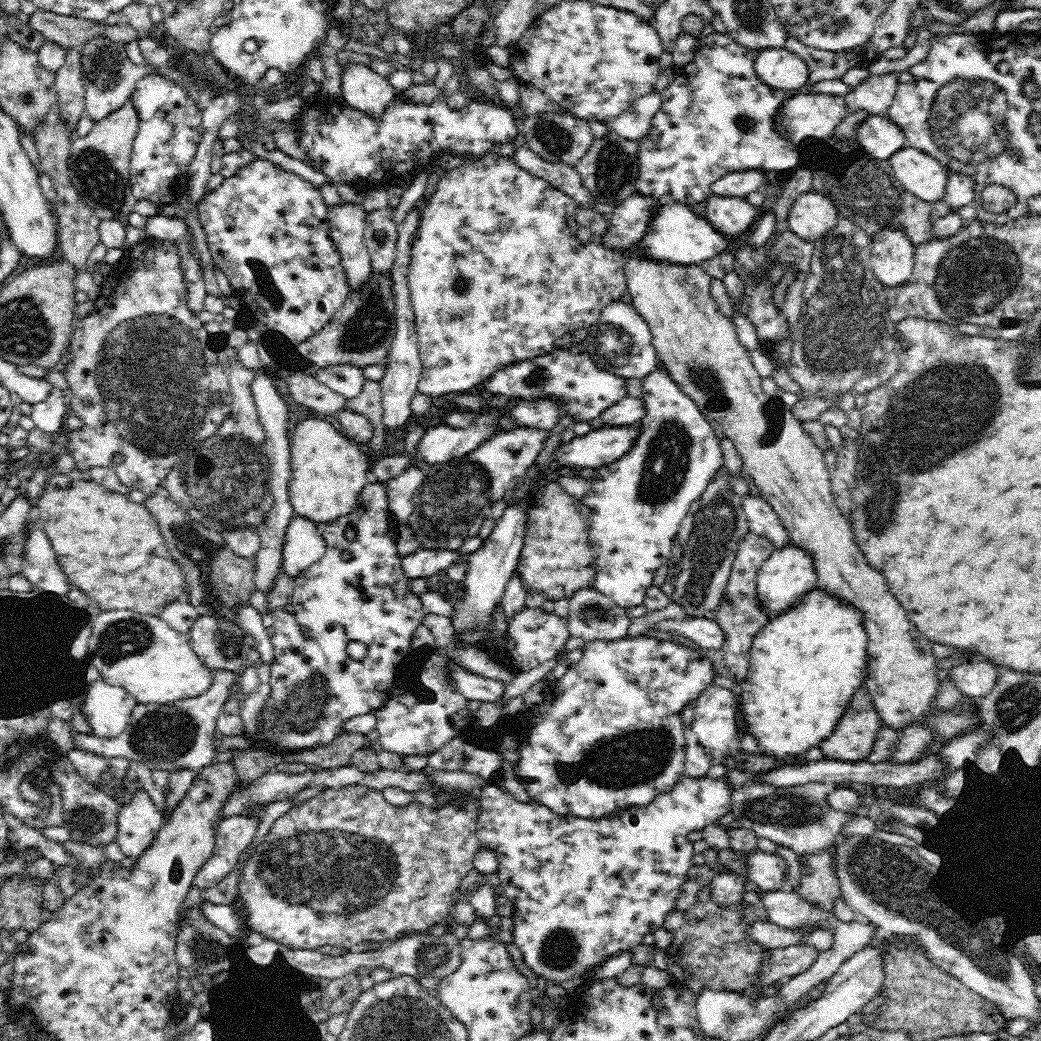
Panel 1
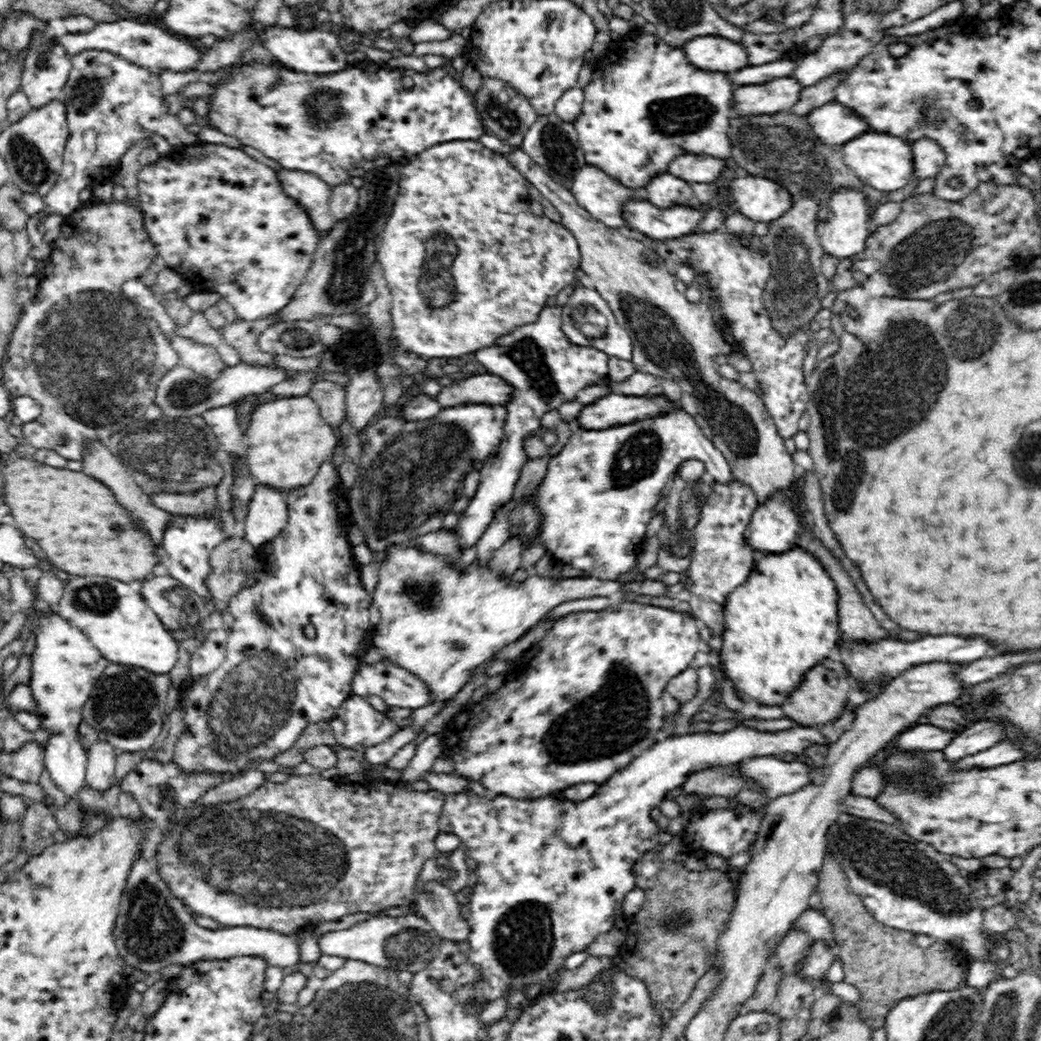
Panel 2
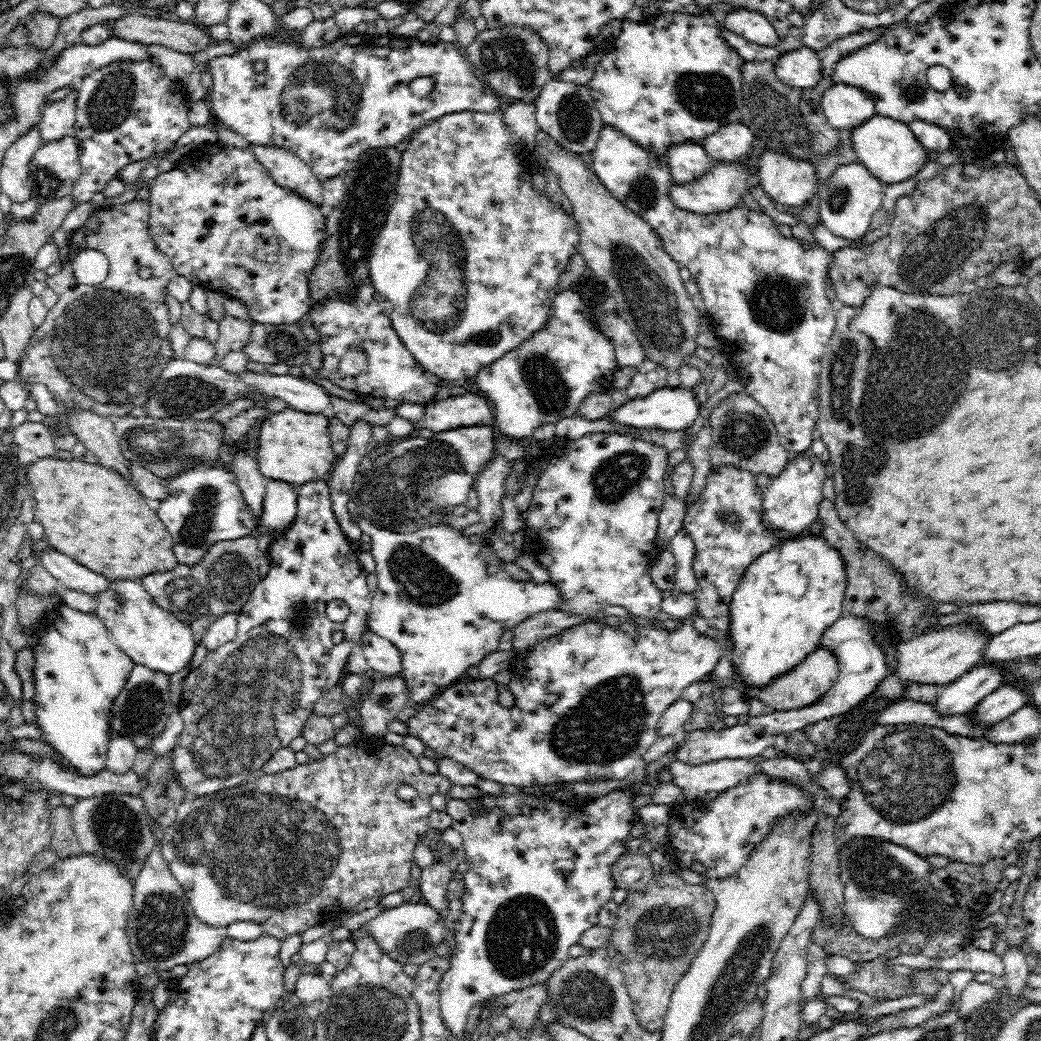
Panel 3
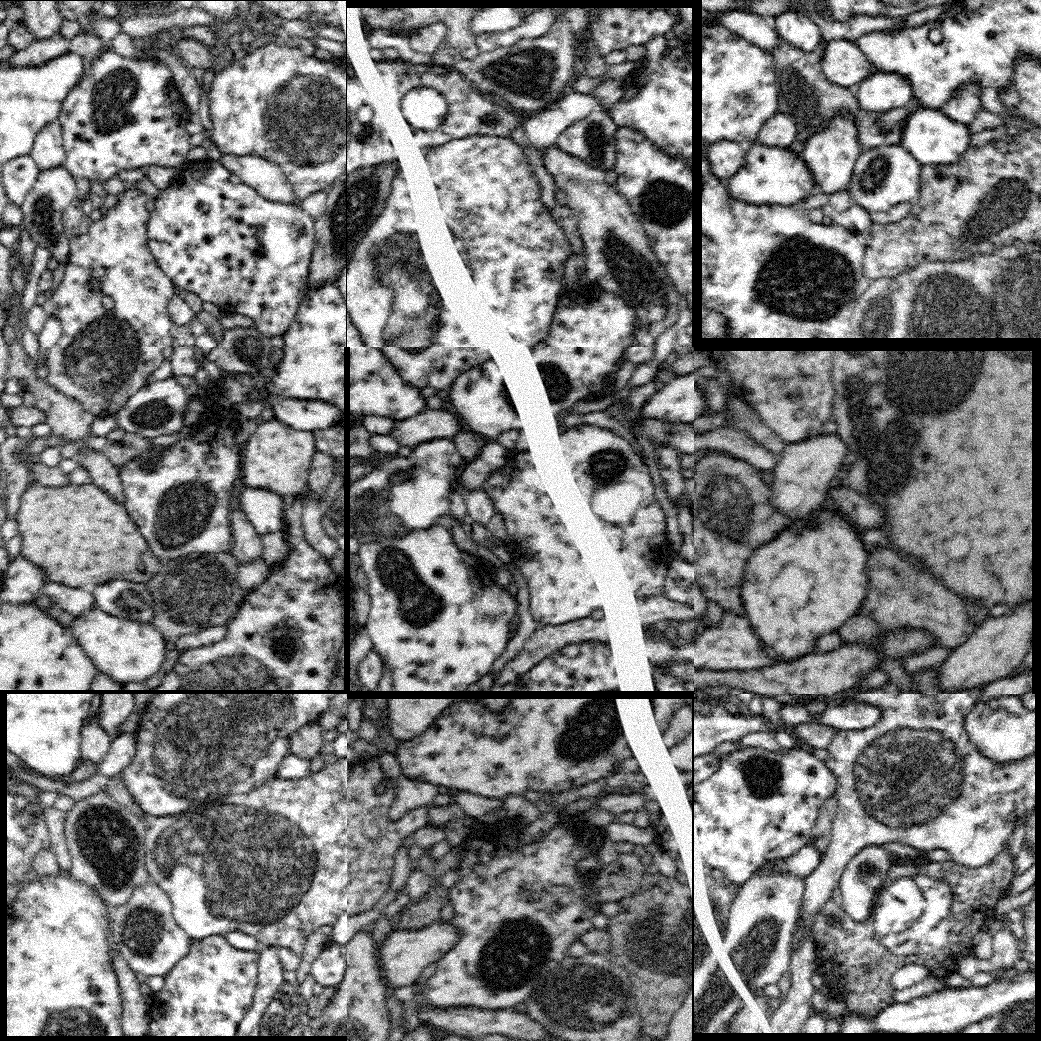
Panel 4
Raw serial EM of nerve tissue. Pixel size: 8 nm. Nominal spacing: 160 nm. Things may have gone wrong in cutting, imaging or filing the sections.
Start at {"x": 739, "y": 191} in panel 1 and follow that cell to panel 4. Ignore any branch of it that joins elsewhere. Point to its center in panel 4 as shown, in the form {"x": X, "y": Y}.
{"x": 782, "y": 131}

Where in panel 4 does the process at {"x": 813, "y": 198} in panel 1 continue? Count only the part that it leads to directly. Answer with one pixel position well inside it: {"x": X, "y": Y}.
{"x": 831, "y": 156}

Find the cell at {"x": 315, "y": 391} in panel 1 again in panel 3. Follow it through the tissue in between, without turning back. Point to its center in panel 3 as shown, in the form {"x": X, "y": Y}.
{"x": 234, "y": 333}

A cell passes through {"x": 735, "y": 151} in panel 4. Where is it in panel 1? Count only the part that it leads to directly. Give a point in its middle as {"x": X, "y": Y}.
{"x": 731, "y": 216}

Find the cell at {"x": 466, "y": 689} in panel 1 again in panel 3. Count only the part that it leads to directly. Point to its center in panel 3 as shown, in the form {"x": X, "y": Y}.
{"x": 383, "y": 656}

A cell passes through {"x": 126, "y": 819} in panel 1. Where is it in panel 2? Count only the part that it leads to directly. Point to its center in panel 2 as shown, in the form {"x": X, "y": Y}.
{"x": 101, "y": 773}

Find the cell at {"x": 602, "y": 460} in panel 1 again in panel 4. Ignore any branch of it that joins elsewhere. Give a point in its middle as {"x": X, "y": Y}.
{"x": 685, "y": 400}

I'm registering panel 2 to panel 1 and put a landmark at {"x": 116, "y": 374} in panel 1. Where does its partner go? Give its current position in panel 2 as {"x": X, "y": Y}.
{"x": 55, "y": 355}

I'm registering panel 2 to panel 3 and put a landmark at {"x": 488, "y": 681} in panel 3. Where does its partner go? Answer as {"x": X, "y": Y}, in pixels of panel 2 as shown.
{"x": 489, "y": 699}

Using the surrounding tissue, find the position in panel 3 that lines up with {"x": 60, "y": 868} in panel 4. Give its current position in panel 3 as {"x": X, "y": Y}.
{"x": 73, "y": 868}

